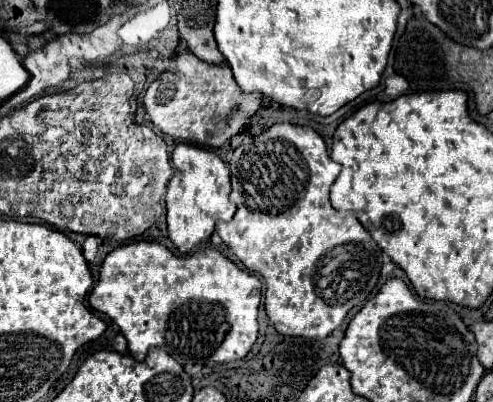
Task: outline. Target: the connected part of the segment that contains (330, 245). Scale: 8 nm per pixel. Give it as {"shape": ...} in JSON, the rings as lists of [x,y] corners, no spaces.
{"shape":[[[273,124],[271,128],[267,128],[263,134],[253,136],[251,142],[241,144],[229,160],[229,170],[231,170],[231,200],[237,204],[237,212],[233,216],[231,222],[217,222],[215,224],[215,232],[221,236],[221,240],[233,250],[233,254],[239,258],[239,262],[251,270],[263,276],[265,280],[265,312],[269,316],[269,320],[273,322],[275,330],[279,330],[279,334],[287,334],[287,336],[303,336],[303,338],[325,338],[329,336],[347,316],[347,312],[357,306],[359,302],[365,302],[373,290],[375,284],[379,280],[379,272],[381,272],[381,250],[379,246],[373,242],[373,238],[369,236],[369,232],[361,226],[361,222],[351,214],[351,212],[339,212],[331,206],[329,202],[329,188],[335,182],[335,178],[341,172],[341,166],[337,162],[333,162],[327,154],[327,146],[323,142],[323,138],[309,126],[293,126],[293,124]]]}

